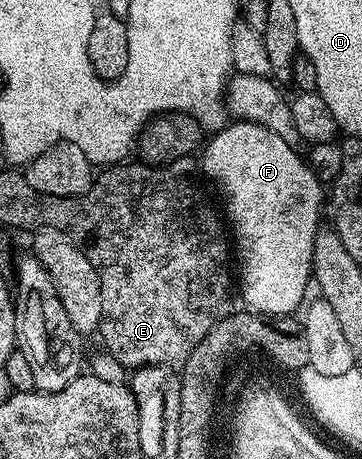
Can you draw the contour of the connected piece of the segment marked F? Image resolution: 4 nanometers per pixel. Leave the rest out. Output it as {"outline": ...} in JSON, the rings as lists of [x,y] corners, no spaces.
{"outline":[[[232,122],[220,129],[203,145],[204,152],[204,172],[220,187],[220,192],[224,195],[224,208],[228,211],[227,223],[230,225],[230,236],[234,241],[234,256],[240,259],[240,276],[238,272],[238,288],[240,284],[240,292],[244,295],[244,300],[249,309],[253,313],[259,314],[265,318],[283,318],[292,314],[296,307],[301,307],[300,299],[304,296],[308,284],[310,288],[310,277],[312,276],[312,251],[314,250],[314,242],[316,241],[317,232],[321,231],[320,211],[326,208],[326,192],[322,189],[322,182],[312,172],[312,168],[308,165],[307,159],[303,155],[296,153],[297,149],[293,145],[288,144],[278,134],[274,134],[270,130],[266,130],[266,126],[261,124],[249,124],[247,122]]]}

